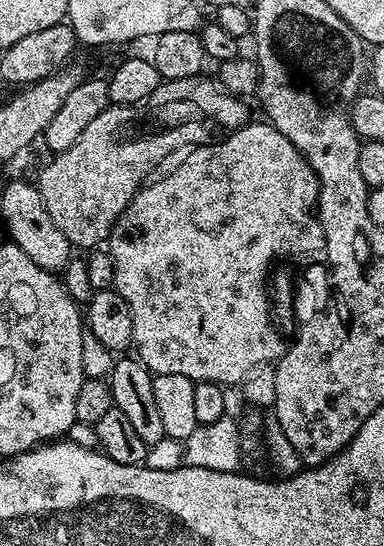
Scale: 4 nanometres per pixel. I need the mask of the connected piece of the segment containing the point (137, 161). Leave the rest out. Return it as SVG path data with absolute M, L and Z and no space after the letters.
M199 76L196 78L185 78L184 80L172 80L167 82L163 80L156 88L156 92L152 92L152 96L148 96L148 100L144 100L138 106L116 106L109 105L104 112L100 112L100 116L96 116L96 120L92 120L92 124L88 124L88 128L84 128L84 132L80 132L80 137L76 139L76 144L72 144L72 148L55 153L54 158L36 177L36 185L40 196L44 200L44 208L48 208L48 216L52 216L52 224L56 224L56 228L60 228L60 232L64 232L64 236L68 236L71 247L90 246L89 248L98 248L109 239L112 228L116 224L116 220L124 212L124 208L128 208L128 204L136 196L136 192L142 189L144 183L151 177L150 174L165 158L173 156L177 150L181 152L189 151L196 146L204 146L208 142L221 139L230 133L231 130L239 130L245 126L248 121L246 115L246 106L241 97L226 93L213 77Z

